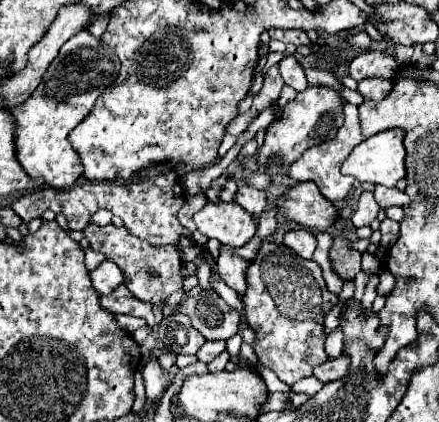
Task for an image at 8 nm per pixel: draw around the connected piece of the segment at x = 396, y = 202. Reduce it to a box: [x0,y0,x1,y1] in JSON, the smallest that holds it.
[374,186,408,210]

